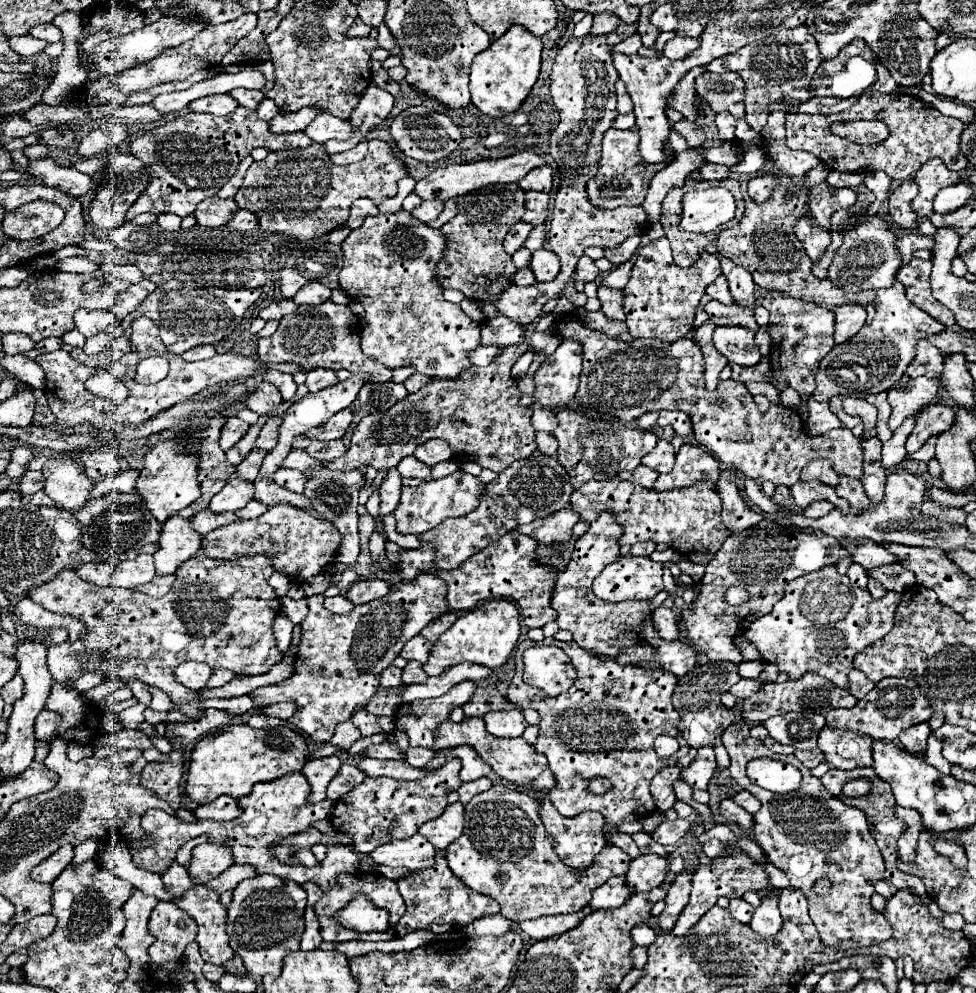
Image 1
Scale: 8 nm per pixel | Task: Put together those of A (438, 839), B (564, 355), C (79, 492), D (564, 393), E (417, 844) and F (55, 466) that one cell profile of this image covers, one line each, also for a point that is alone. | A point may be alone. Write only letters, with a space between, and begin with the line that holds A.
A
B D
C F
E

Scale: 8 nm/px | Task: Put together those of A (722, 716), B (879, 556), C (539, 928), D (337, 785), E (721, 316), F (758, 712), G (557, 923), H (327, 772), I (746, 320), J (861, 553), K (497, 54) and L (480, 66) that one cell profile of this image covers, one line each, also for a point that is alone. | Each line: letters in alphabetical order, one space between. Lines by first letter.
A
B J
C G
D
E I
F
H
K L

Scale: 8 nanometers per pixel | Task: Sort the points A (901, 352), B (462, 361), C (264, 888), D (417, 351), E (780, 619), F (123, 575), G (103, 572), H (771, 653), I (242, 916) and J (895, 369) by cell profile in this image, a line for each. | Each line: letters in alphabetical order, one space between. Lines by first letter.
A J
B D
C I
E H
F
G

